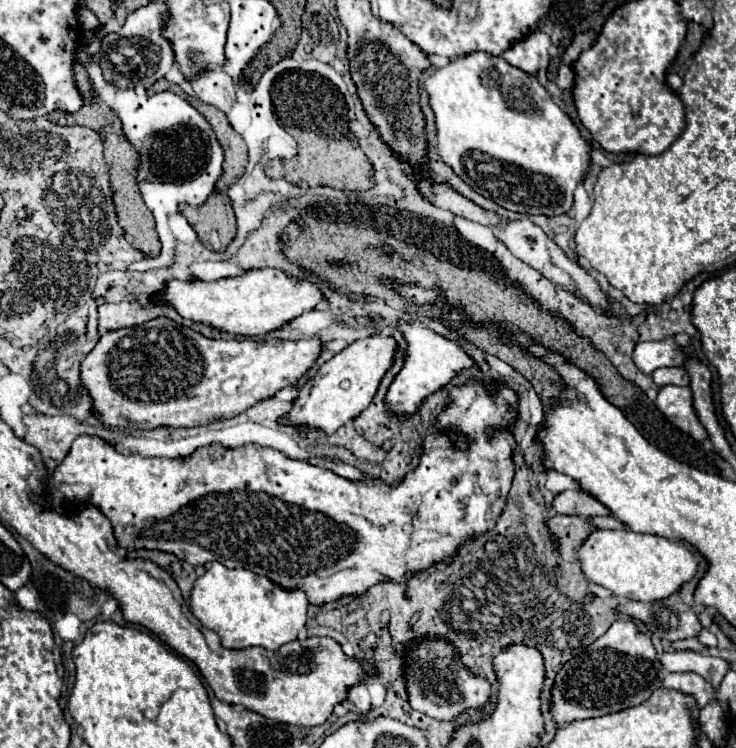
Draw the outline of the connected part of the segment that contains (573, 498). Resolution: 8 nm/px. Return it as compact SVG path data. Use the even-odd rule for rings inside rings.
M562 492L556 496L554 500L554 510L558 514L576 514L582 518L590 518L590 516L612 516L612 512L608 512L608 508L604 508L604 504L600 504L592 494L588 492Z

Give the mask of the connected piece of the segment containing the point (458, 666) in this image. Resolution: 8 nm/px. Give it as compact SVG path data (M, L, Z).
M432 638L432 640L422 640L418 644L412 644L412 650L406 654L404 668L406 668L410 706L438 720L452 720L464 708L482 706L484 702L488 702L488 696L492 692L492 686L486 680L468 674L468 670L458 660L454 648L444 640Z

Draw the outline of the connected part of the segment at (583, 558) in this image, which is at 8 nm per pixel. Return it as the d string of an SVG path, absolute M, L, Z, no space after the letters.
M596 530L578 550L582 572L598 586L608 588L614 596L626 600L664 600L694 578L698 572L696 556L678 540L628 530Z

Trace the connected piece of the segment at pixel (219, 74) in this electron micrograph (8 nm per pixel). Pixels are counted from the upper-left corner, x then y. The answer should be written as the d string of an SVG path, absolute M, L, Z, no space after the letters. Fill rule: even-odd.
M202 70L196 76L188 78L188 84L192 86L192 90L196 92L196 96L210 104L216 106L222 112L228 112L236 100L236 92L234 92L234 82L232 78L222 72L222 70Z

